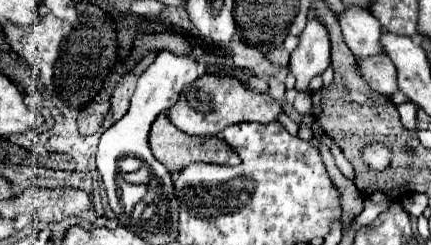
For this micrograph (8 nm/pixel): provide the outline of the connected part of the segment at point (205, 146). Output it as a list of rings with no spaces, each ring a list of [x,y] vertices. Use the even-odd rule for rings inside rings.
[[[159,115],[151,127],[149,145],[153,155],[167,167],[167,171],[177,173],[183,167],[201,161],[201,163],[217,163],[217,165],[239,165],[239,155],[219,137],[191,137],[179,131],[165,115]]]

